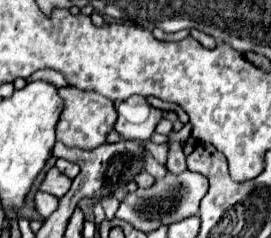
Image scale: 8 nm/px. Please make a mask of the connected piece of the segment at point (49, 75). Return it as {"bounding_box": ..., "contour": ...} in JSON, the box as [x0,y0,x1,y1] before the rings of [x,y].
{"bounding_box":[27,68,70,88],"contour":[[[50,68],[38,70],[27,79],[28,82],[36,80],[47,81],[56,86],[57,88],[70,85],[60,72]]]}

